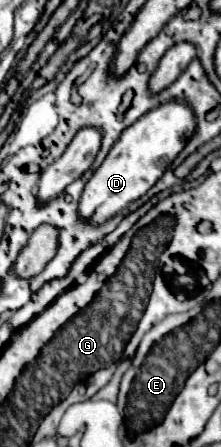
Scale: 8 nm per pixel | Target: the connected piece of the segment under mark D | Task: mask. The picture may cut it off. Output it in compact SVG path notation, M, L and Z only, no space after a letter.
M180 102L160 104L158 108L150 110L140 120L136 120L132 126L128 126L122 132L120 140L108 152L102 166L92 174L92 178L84 186L78 204L80 218L100 226L112 216L116 216L120 210L124 210L130 202L144 196L170 168L174 158L182 152L182 148L194 134L194 128L196 124L192 110Z

